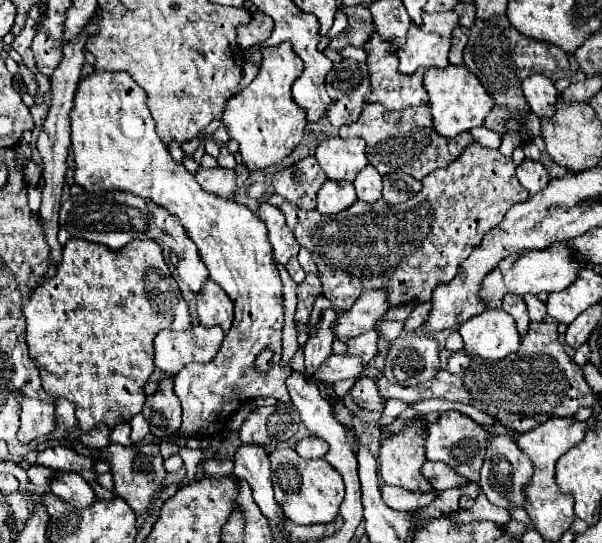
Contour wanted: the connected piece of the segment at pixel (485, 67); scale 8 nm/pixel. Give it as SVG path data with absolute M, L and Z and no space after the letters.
M495 16L491 20L475 20L475 24L469 30L469 42L467 42L467 48L463 50L463 60L465 60L465 66L479 78L483 88L495 98L495 106L489 112L483 126L503 136L507 132L507 128L505 128L507 120L513 118L519 122L519 128L515 128L515 132L519 134L523 144L531 142L533 134L527 132L525 128L521 128L525 114L529 112L529 106L523 98L521 82L531 74L543 74L551 82L571 76L567 54L561 48L519 34L509 24L507 16Z

